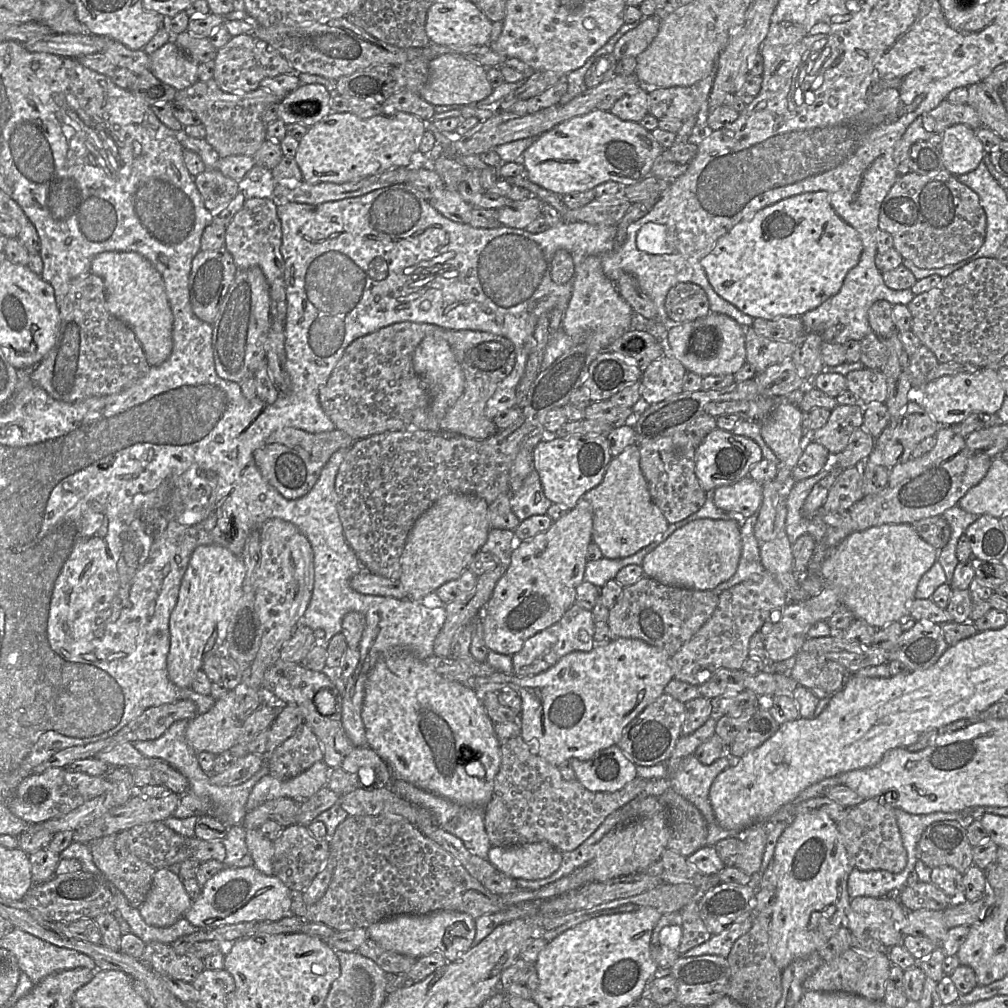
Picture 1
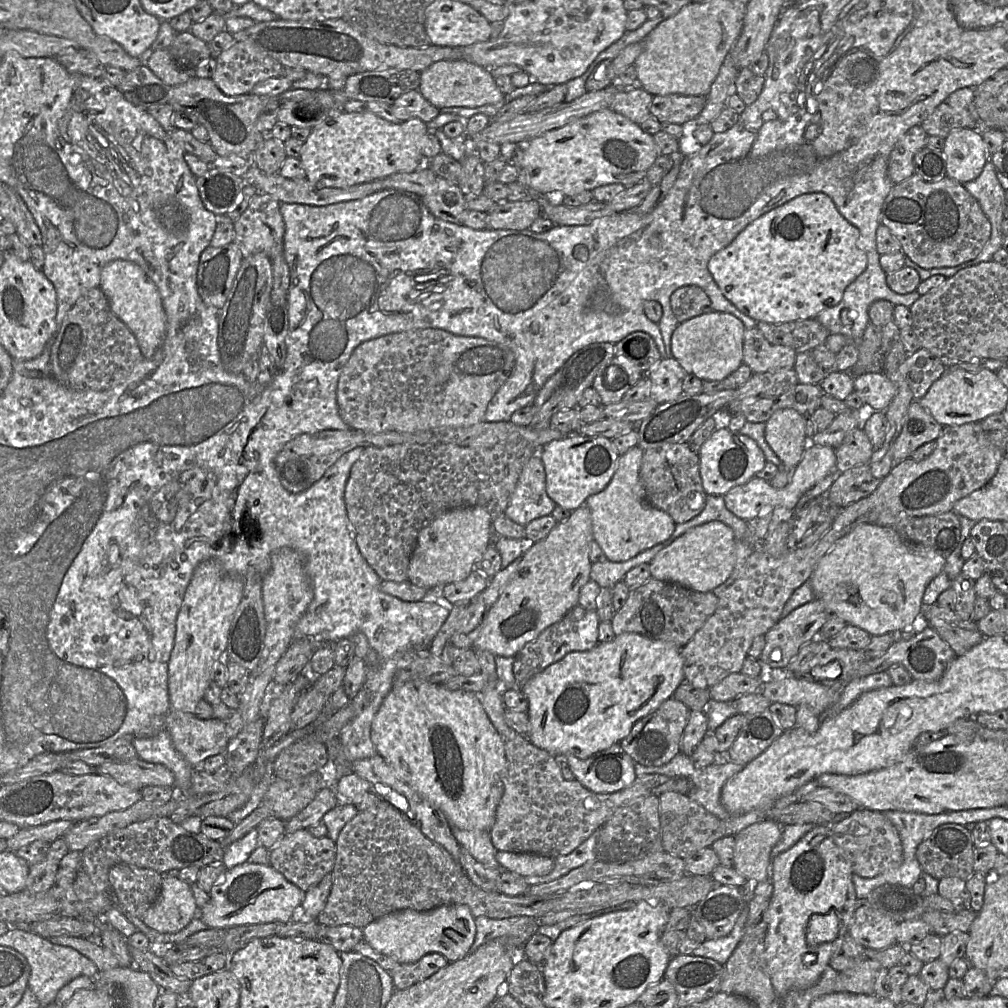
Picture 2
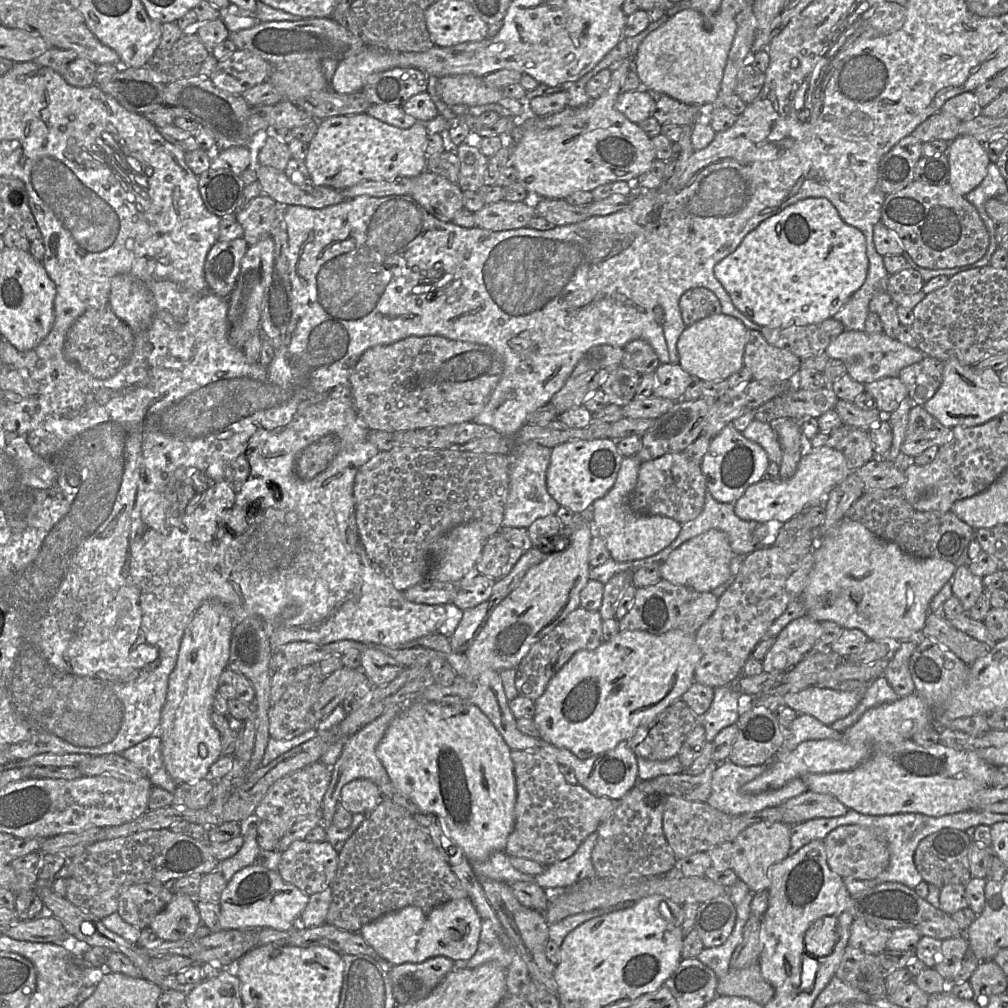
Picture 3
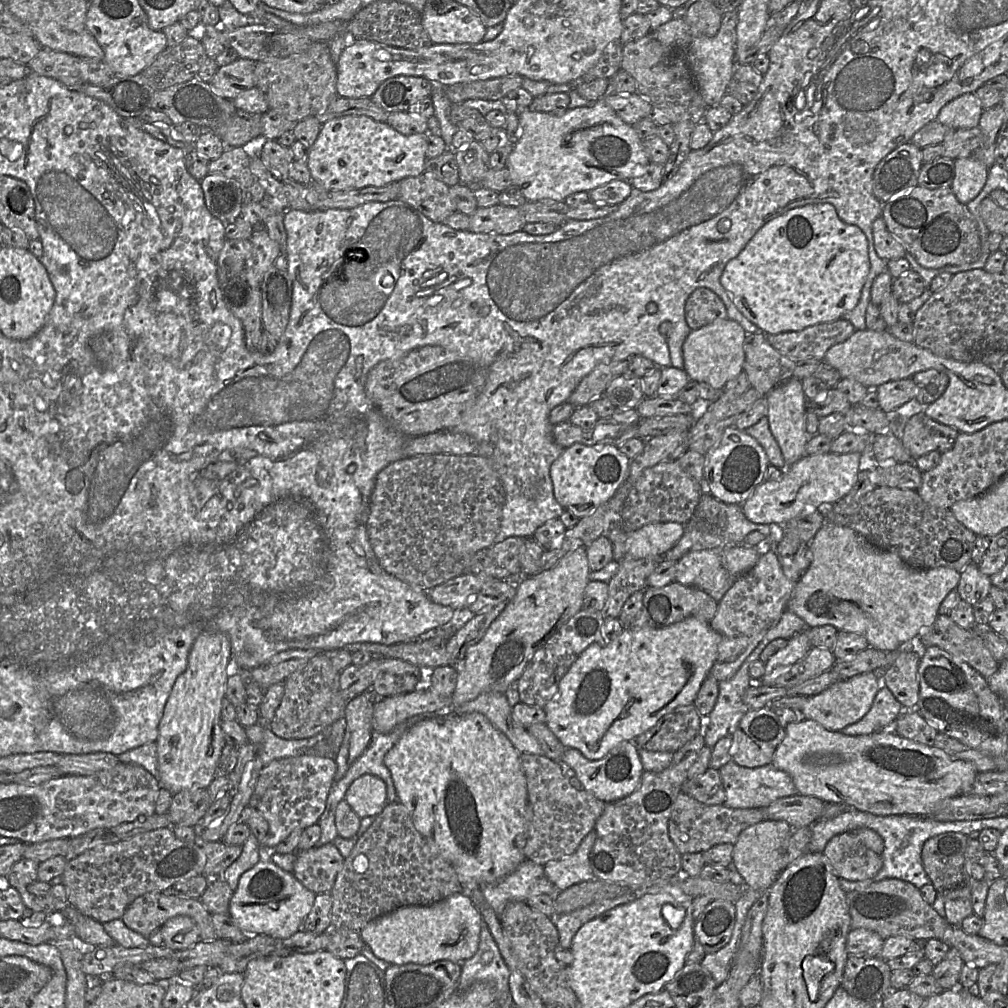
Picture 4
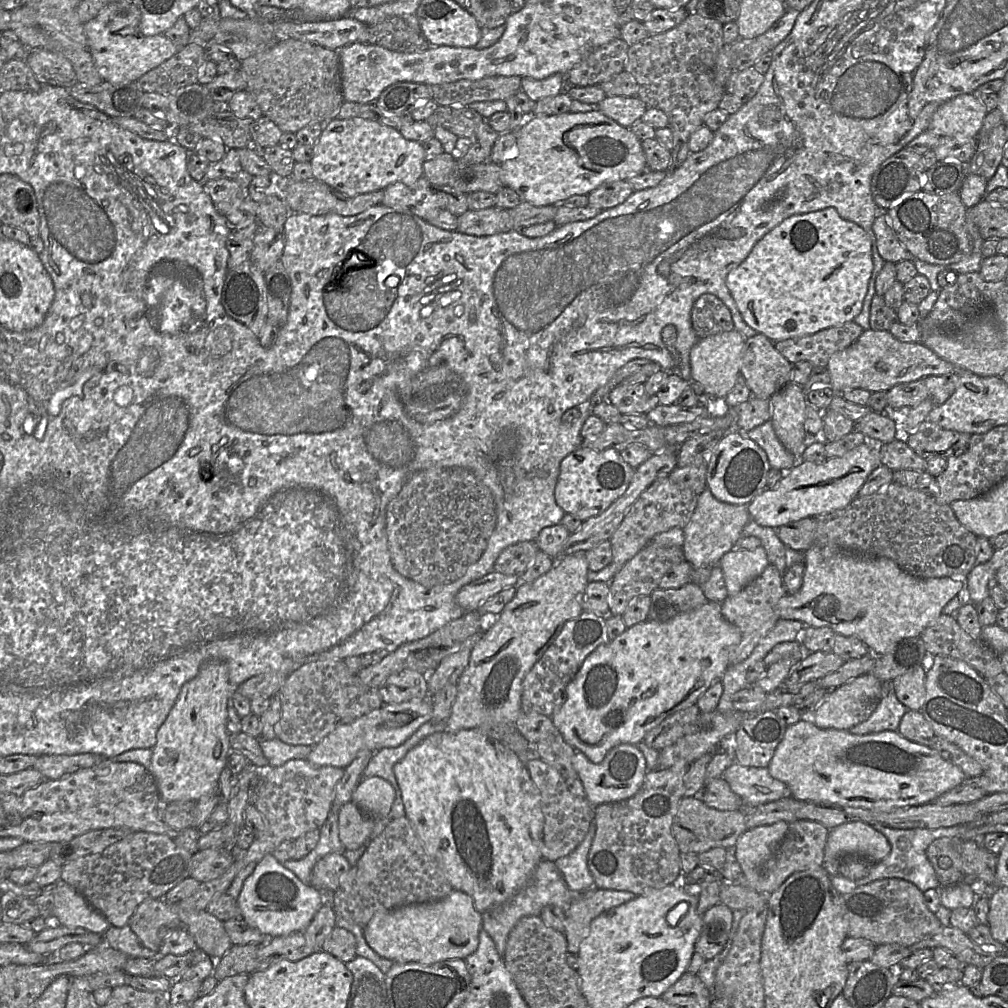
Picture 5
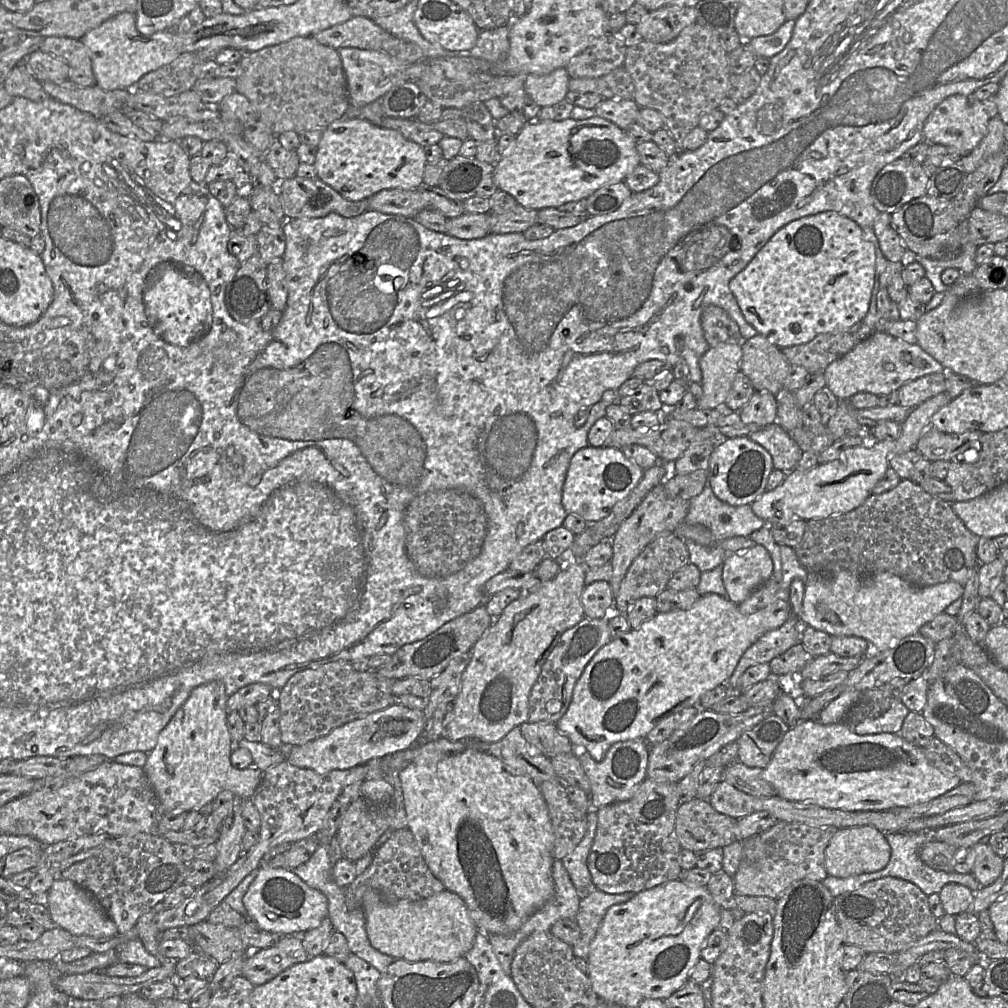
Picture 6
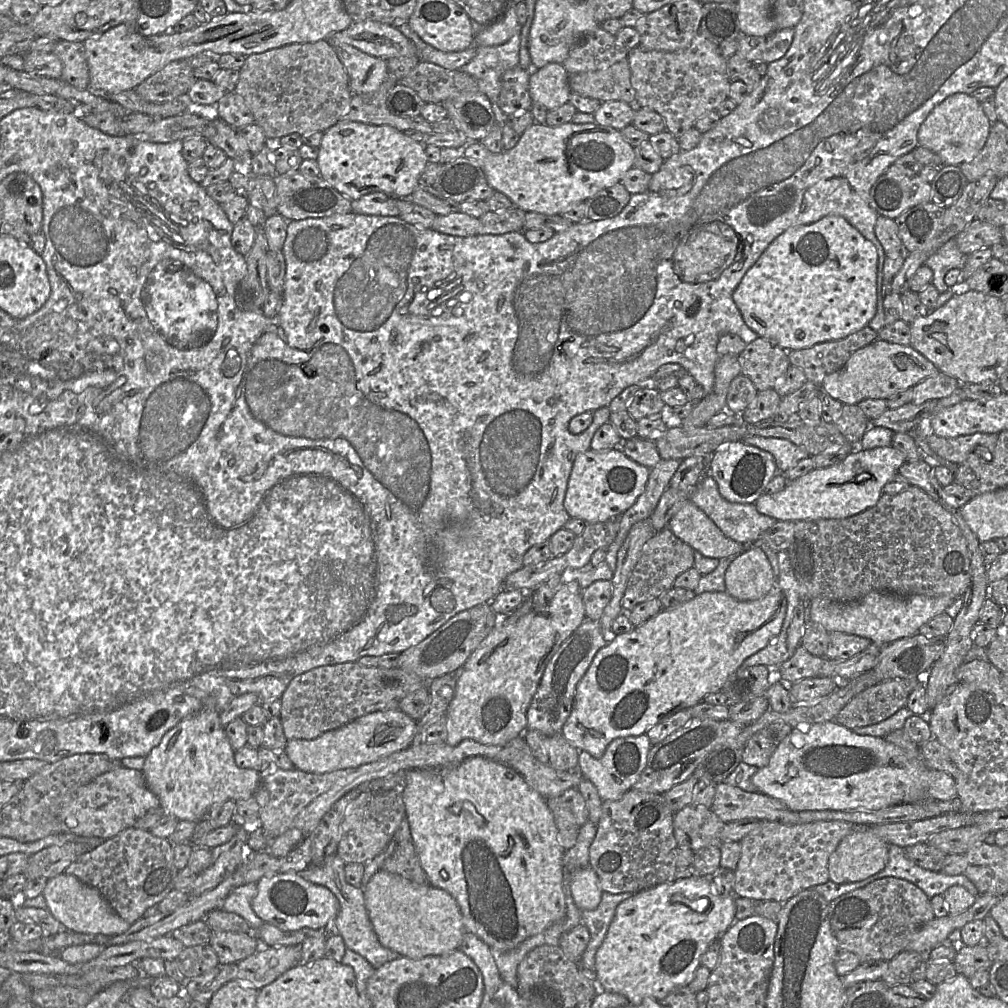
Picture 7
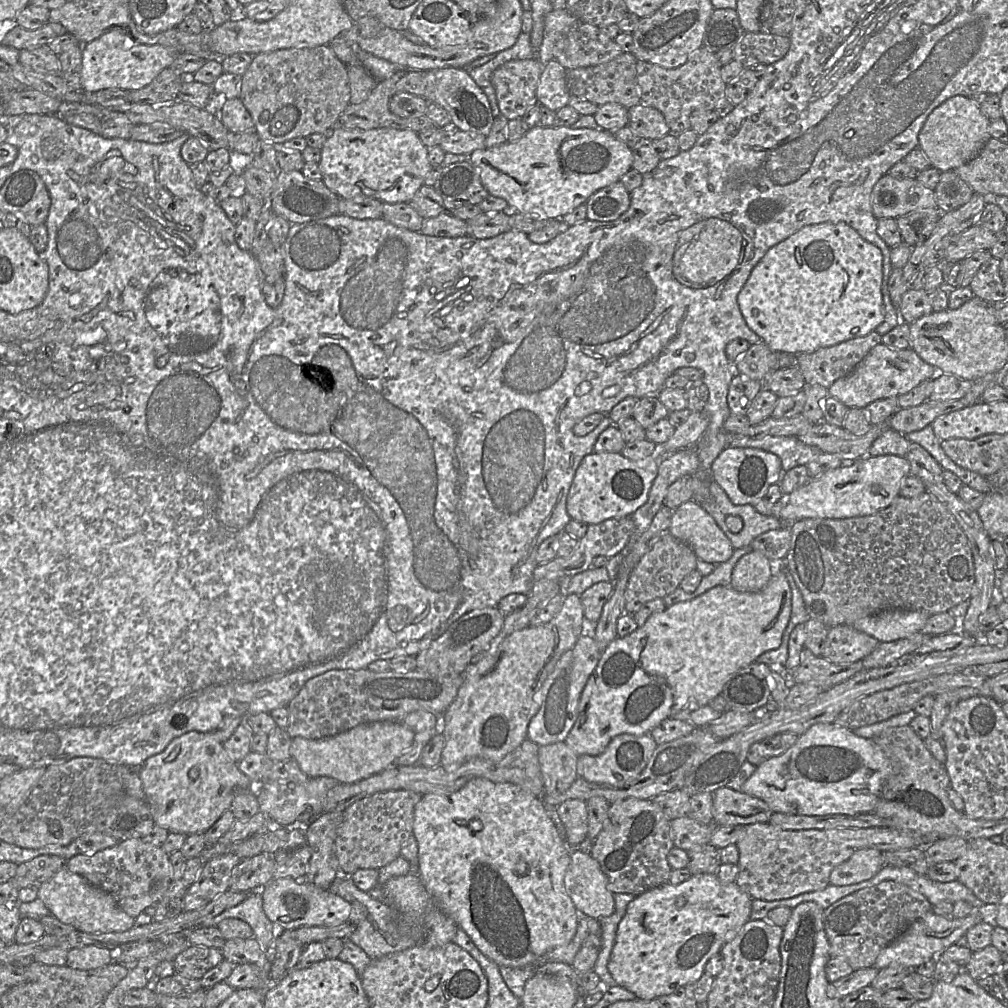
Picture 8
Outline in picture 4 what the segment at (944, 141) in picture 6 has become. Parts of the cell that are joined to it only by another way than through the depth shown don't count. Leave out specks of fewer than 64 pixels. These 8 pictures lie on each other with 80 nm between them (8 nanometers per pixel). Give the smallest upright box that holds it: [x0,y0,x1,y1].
[936,92,983,129]

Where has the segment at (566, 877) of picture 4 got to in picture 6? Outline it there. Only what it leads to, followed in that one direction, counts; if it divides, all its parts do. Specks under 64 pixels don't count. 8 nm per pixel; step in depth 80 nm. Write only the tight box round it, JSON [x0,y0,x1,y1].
[561,811,597,896]

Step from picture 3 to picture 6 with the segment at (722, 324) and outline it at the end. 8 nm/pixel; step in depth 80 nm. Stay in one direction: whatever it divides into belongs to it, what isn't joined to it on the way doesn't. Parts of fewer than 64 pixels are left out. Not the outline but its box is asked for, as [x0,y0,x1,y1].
[697,344,742,409]

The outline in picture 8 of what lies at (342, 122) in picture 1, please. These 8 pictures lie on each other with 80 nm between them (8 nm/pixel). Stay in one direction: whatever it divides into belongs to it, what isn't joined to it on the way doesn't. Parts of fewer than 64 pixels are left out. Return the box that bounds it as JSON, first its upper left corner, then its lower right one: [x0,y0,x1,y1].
[318,129,432,203]

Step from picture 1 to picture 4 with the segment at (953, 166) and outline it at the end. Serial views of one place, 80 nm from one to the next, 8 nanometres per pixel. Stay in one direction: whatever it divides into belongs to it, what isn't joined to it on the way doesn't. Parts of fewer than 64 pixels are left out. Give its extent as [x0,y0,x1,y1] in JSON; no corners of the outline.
[952,156,989,204]

